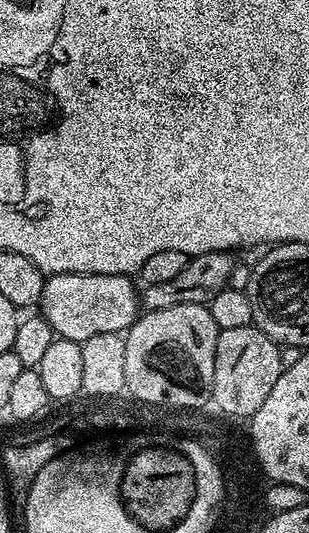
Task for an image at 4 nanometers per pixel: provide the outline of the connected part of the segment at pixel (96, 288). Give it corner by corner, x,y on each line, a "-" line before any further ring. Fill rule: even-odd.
94,272
49,276
43,286
40,315
63,340
80,342
95,338
95,334
124,334
139,315
139,288
131,281
129,276
104,276

